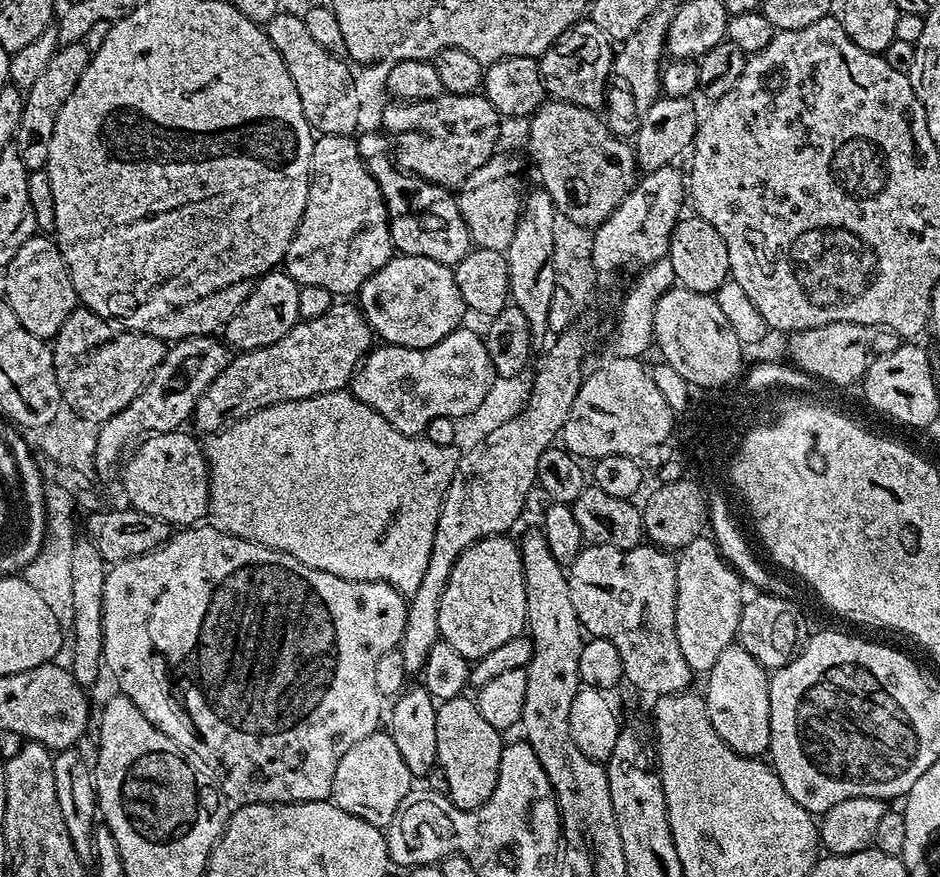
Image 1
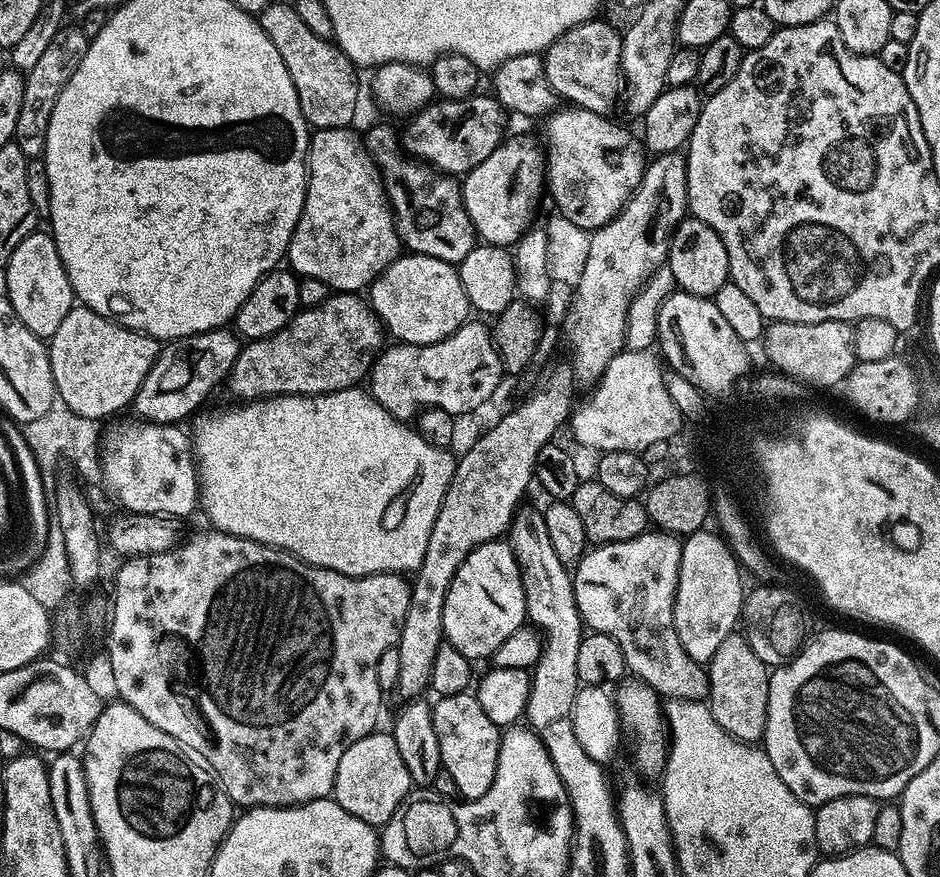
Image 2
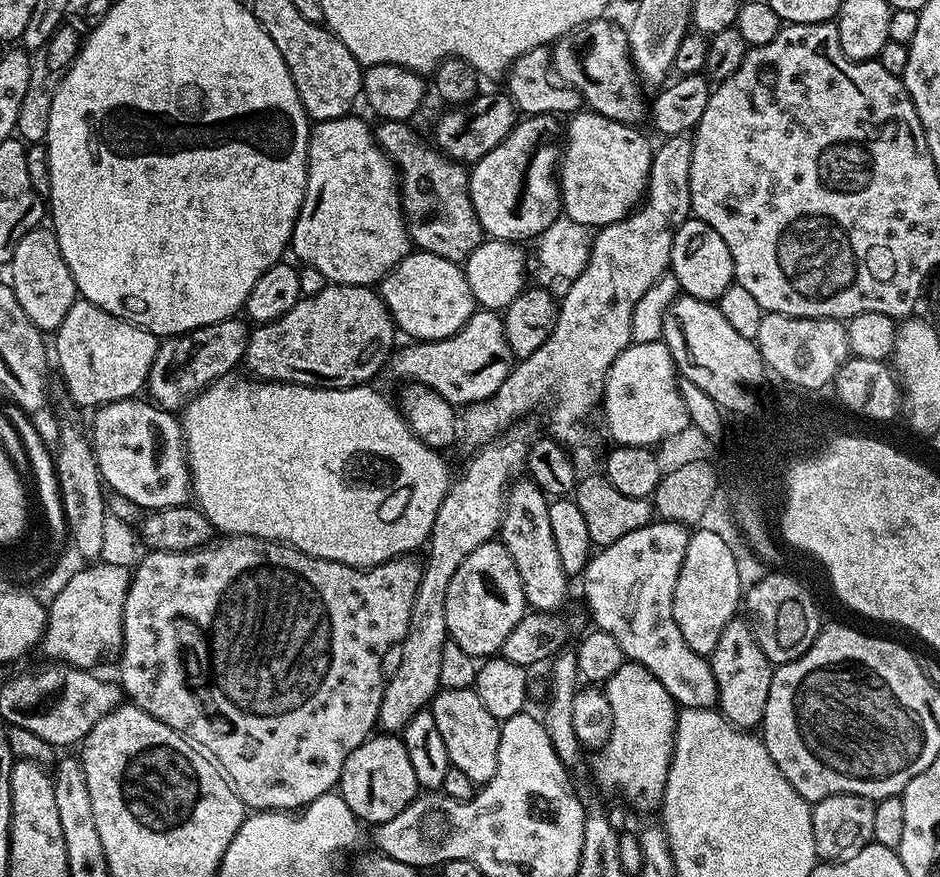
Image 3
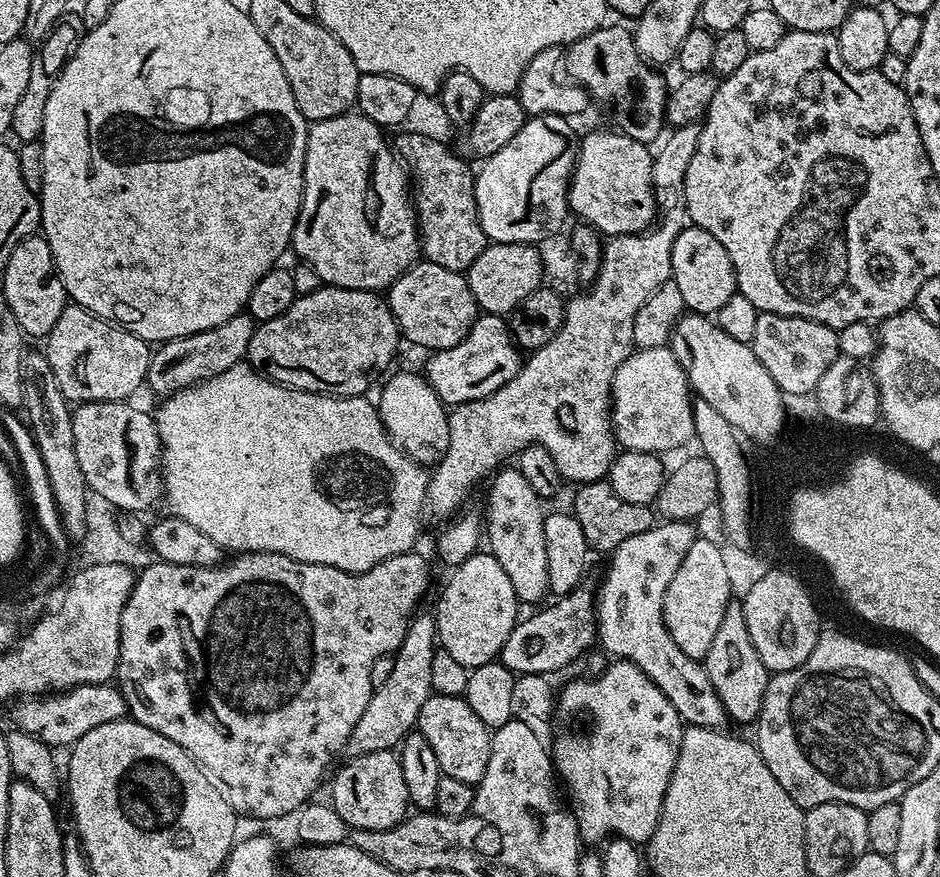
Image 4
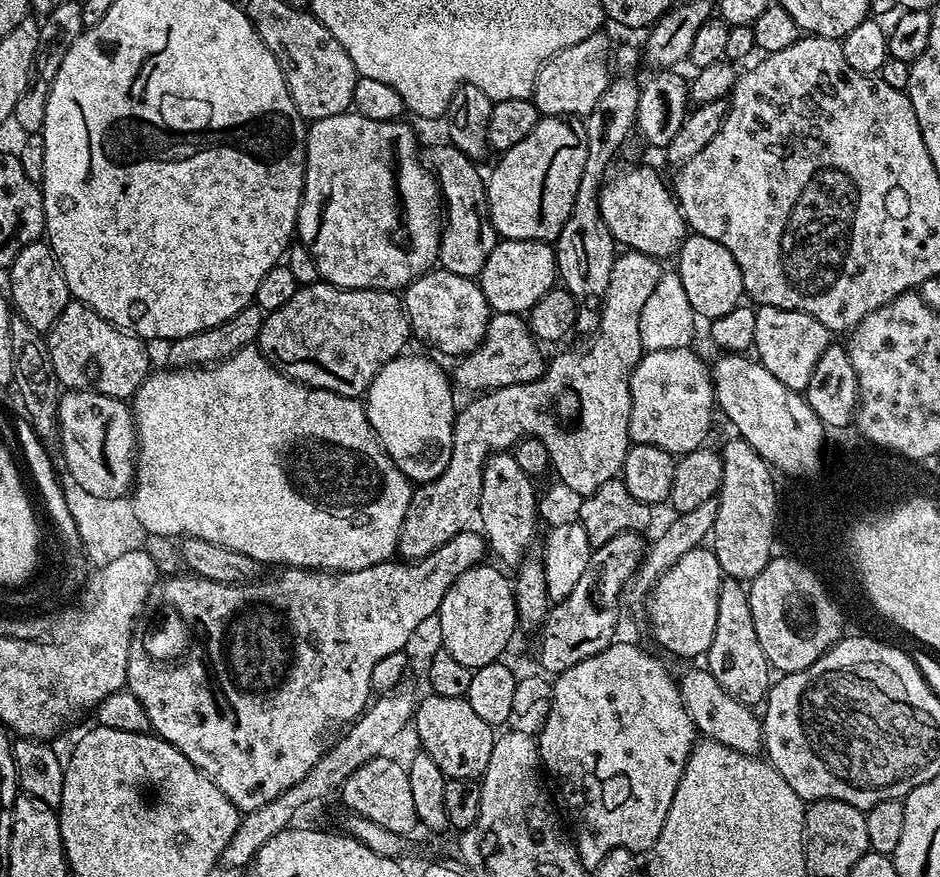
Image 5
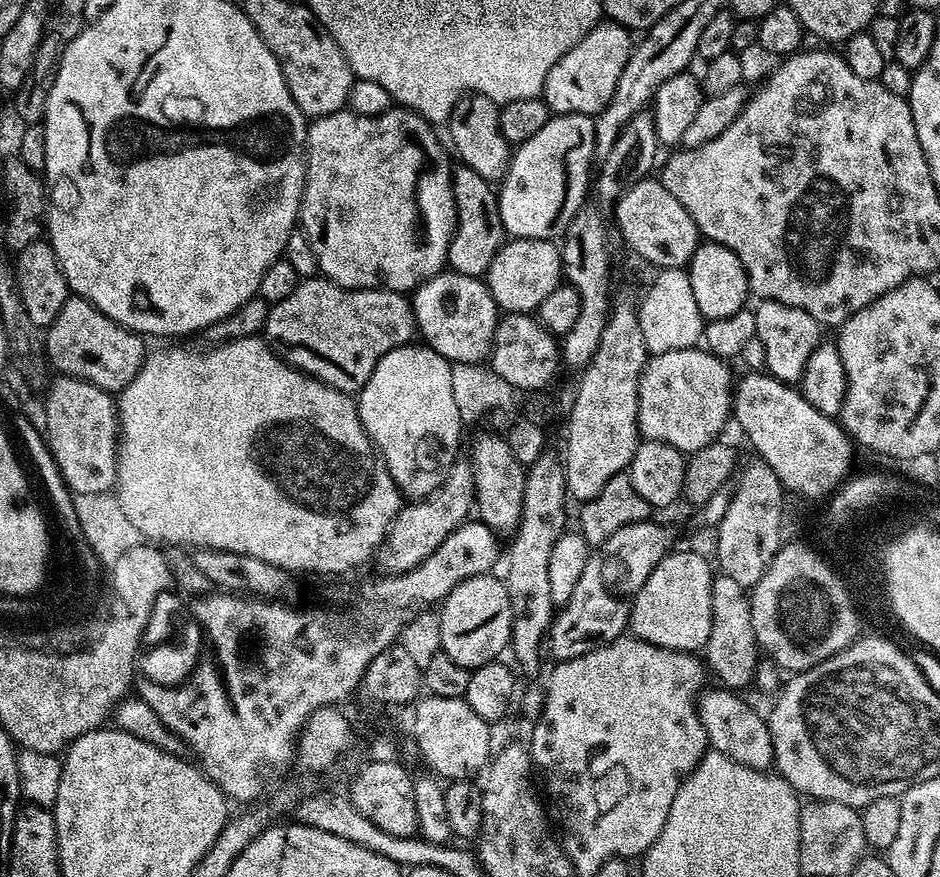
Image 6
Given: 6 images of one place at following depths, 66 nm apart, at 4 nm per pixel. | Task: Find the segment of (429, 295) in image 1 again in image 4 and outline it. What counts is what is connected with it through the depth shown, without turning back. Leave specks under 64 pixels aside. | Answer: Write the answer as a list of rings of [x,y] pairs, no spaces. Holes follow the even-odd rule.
[[[417,262],[387,289],[386,299],[403,339],[428,350],[447,350],[468,336],[478,315],[478,305],[467,279],[437,264]]]

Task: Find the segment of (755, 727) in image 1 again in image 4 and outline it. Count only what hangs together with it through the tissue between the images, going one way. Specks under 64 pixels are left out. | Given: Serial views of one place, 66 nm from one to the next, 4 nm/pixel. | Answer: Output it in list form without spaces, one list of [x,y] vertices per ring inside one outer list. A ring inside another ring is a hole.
[[[728,603],[726,614],[722,614],[722,626],[718,626],[718,634],[714,634],[714,642],[710,642],[710,650],[702,663],[724,711],[733,721],[751,725],[762,710],[770,673],[768,667],[760,660],[758,650],[750,638],[750,630],[746,630],[743,603]]]

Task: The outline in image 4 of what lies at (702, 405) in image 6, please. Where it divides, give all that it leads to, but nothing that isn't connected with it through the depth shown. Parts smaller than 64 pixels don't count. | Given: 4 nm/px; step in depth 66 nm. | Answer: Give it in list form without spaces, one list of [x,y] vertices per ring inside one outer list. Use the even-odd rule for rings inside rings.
[[[671,347],[641,348],[633,351],[616,371],[612,383],[612,424],[616,443],[630,452],[654,452],[665,454],[680,448],[695,437],[695,414],[693,412],[694,389],[688,382],[686,369],[676,361]]]

